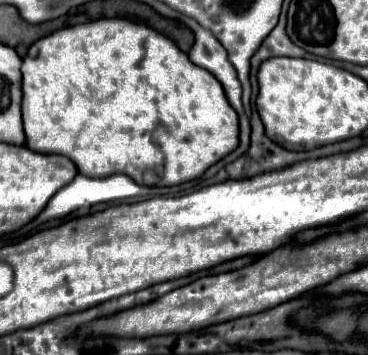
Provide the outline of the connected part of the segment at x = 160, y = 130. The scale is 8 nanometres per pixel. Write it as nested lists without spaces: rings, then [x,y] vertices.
[[[100,18],[92,20],[86,24],[76,24],[68,26],[62,30],[52,32],[50,36],[40,38],[34,42],[28,50],[28,56],[22,62],[22,88],[24,88],[24,98],[22,98],[22,120],[26,136],[26,146],[32,148],[34,152],[40,154],[62,154],[68,156],[76,166],[78,172],[84,176],[112,176],[112,174],[126,174],[136,184],[142,186],[176,186],[194,178],[200,178],[212,164],[228,156],[236,146],[238,146],[238,114],[236,110],[228,104],[228,98],[224,96],[222,84],[212,76],[208,70],[196,66],[190,62],[188,54],[182,52],[176,42],[162,32],[156,32],[154,28],[146,24],[132,22],[128,18]]]

